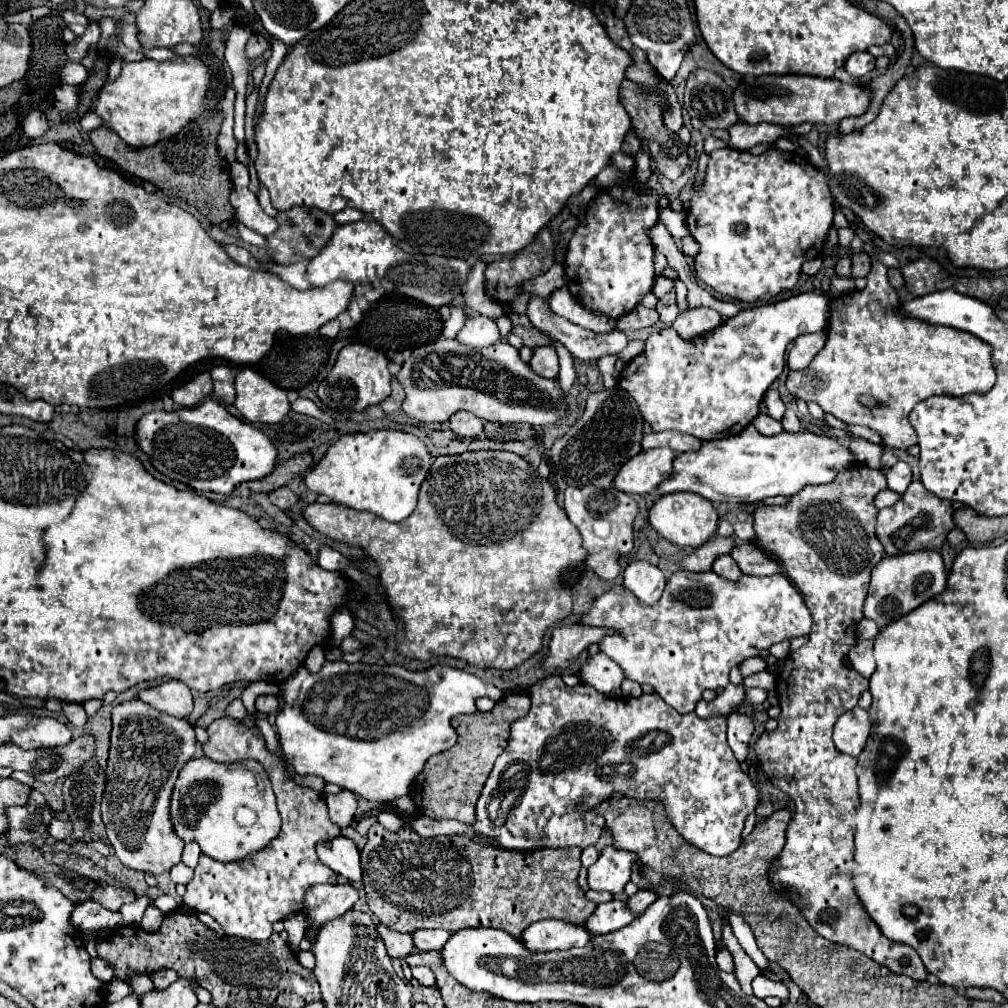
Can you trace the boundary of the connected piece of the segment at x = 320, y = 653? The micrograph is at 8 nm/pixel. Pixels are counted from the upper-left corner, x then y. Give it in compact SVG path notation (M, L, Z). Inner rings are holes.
M314 647L314 649L308 653L308 659L304 661L304 667L306 667L310 673L318 673L324 661L326 661L326 657L324 657L324 647Z

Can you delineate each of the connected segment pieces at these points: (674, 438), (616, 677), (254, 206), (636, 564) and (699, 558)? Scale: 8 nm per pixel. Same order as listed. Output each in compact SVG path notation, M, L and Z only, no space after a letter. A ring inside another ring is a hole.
M662 431L662 433L650 433L642 439L642 449L656 449L656 447L672 447L676 453L686 451L698 451L702 447L702 441L680 431Z
M596 653L580 667L580 681L592 685L600 693L610 693L618 689L624 679L626 675L622 667L618 667L618 663L604 653Z
M232 187L230 203L232 203L234 211L236 211L234 217L240 223L244 223L246 227L250 227L252 231L256 231L260 235L270 235L270 233L276 231L276 227L278 227L276 219L266 215L260 209L256 195L248 187Z
M632 561L624 569L624 587L644 605L654 605L660 599L664 585L666 579L662 571L648 561Z
M714 537L710 541L706 541L702 547L694 549L690 555L686 555L678 565L682 571L690 571L690 573L704 573L710 571L712 561L722 555L722 553L730 553L730 549L734 547L732 539L724 539L724 537Z

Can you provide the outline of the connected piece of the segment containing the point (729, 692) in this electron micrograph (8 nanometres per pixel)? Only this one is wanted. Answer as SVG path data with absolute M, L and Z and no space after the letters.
M728 685L714 701L700 701L696 705L696 715L698 717L712 717L712 715L730 715L734 707L744 699L744 687L742 685Z

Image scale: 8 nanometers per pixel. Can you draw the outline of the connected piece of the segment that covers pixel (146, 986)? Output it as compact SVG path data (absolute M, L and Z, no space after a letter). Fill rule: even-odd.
M132 974L128 978L128 984L132 987L135 995L142 995L153 990L153 983L148 975Z

